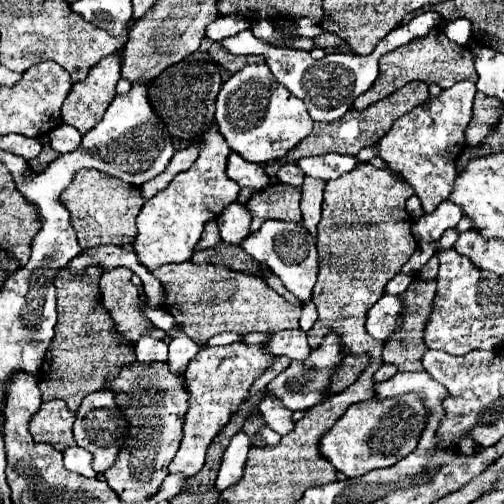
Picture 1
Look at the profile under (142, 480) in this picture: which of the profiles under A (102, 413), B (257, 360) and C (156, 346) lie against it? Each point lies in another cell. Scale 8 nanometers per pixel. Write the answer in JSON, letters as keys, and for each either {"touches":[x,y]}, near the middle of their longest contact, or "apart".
{"A":{"touches":[126,428]},"B":{"touches":[183,423]},"C":{"touches":[150,362]}}

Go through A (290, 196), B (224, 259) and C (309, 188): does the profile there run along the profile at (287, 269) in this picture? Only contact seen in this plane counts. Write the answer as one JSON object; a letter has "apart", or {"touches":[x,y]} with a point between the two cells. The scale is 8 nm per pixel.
{"A":{"touches":[268,220]},"B":{"touches":[249,254]},"C":{"touches":[308,231]}}

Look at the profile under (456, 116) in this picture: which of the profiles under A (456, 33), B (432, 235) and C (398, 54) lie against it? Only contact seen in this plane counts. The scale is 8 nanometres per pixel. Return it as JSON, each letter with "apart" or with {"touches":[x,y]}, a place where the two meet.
{"A":"apart","B":{"touches":[435,207]},"C":{"touches":[458,82]}}

